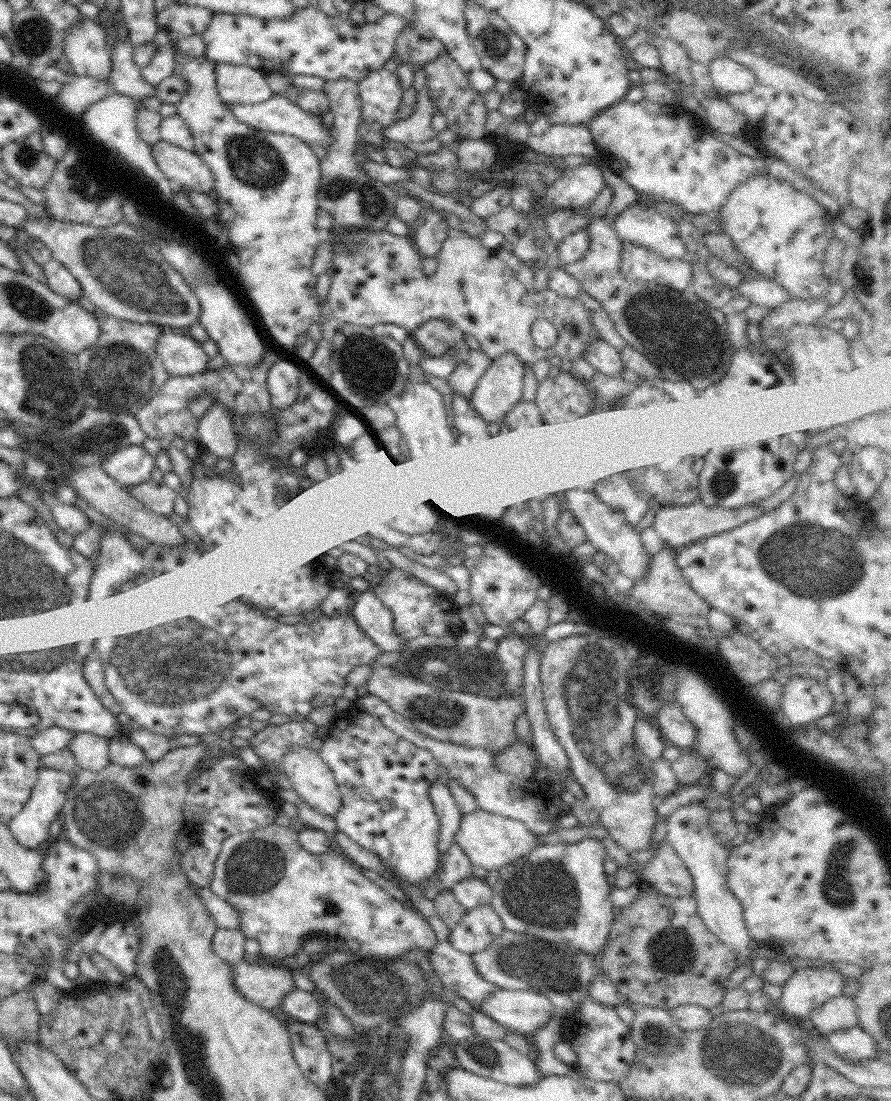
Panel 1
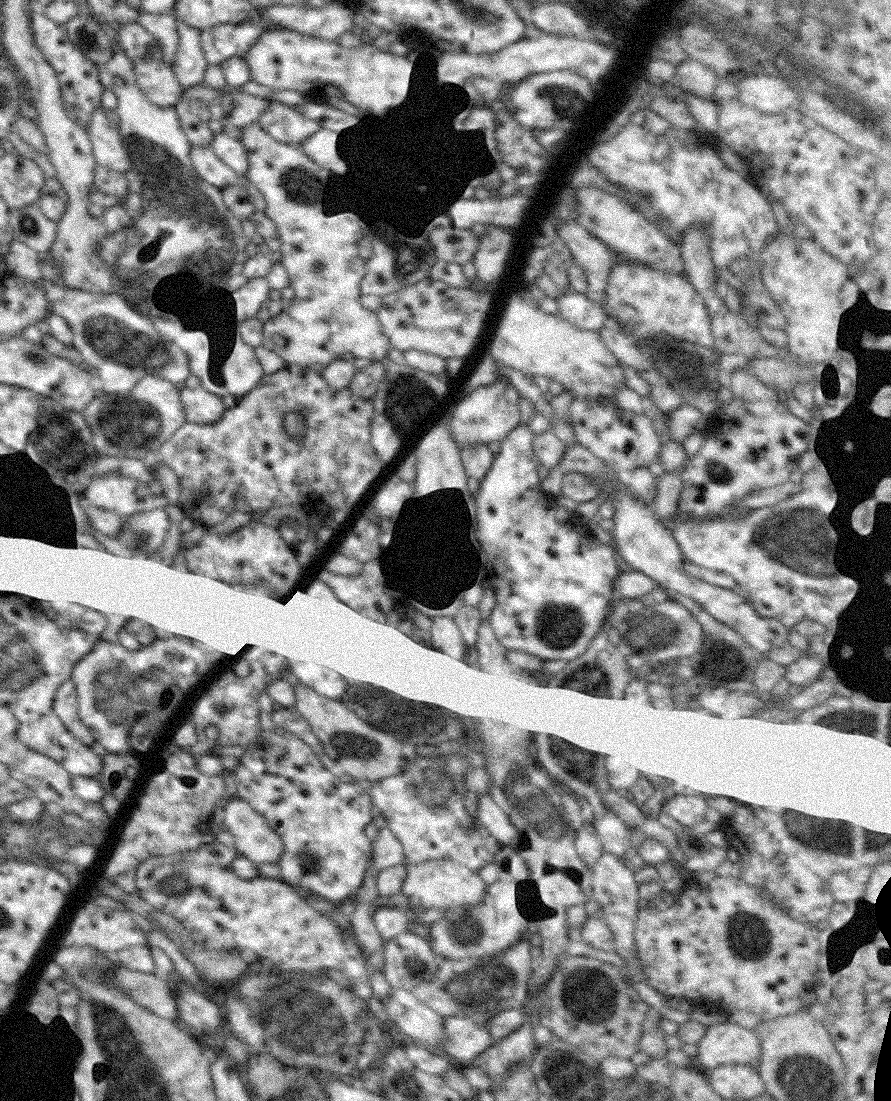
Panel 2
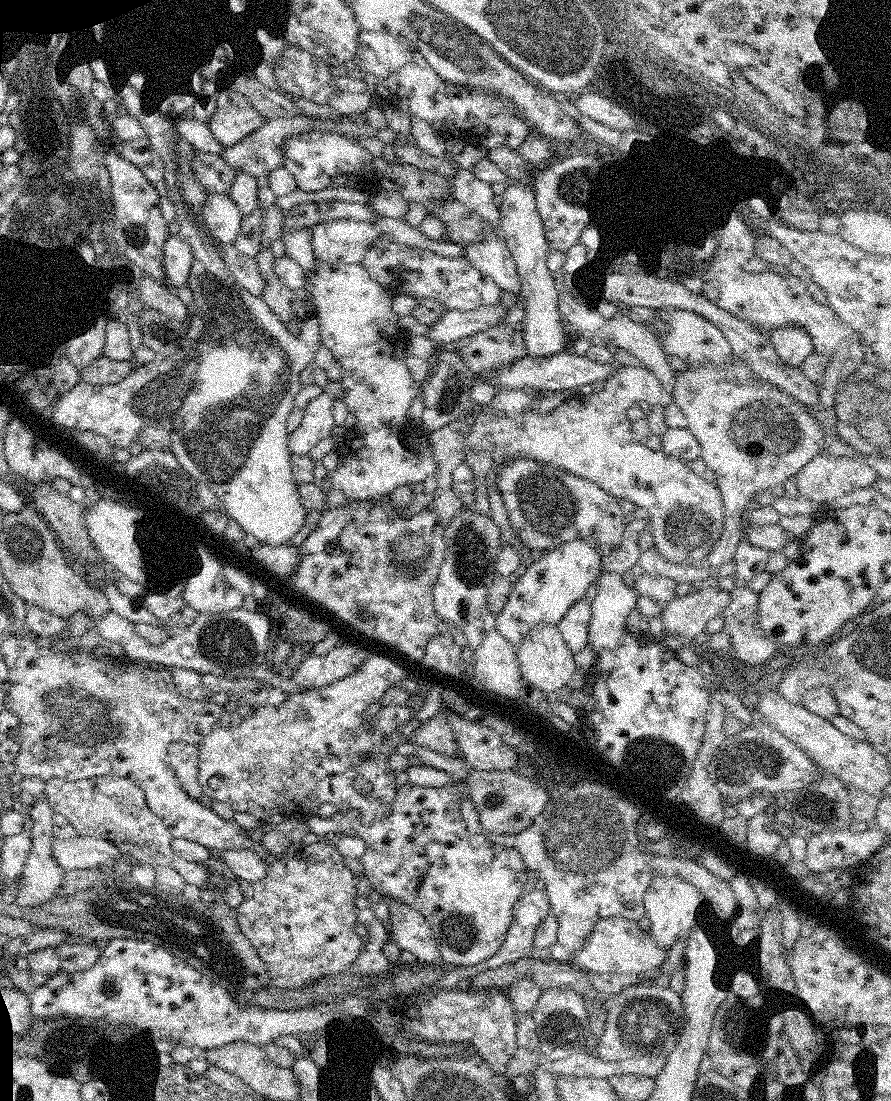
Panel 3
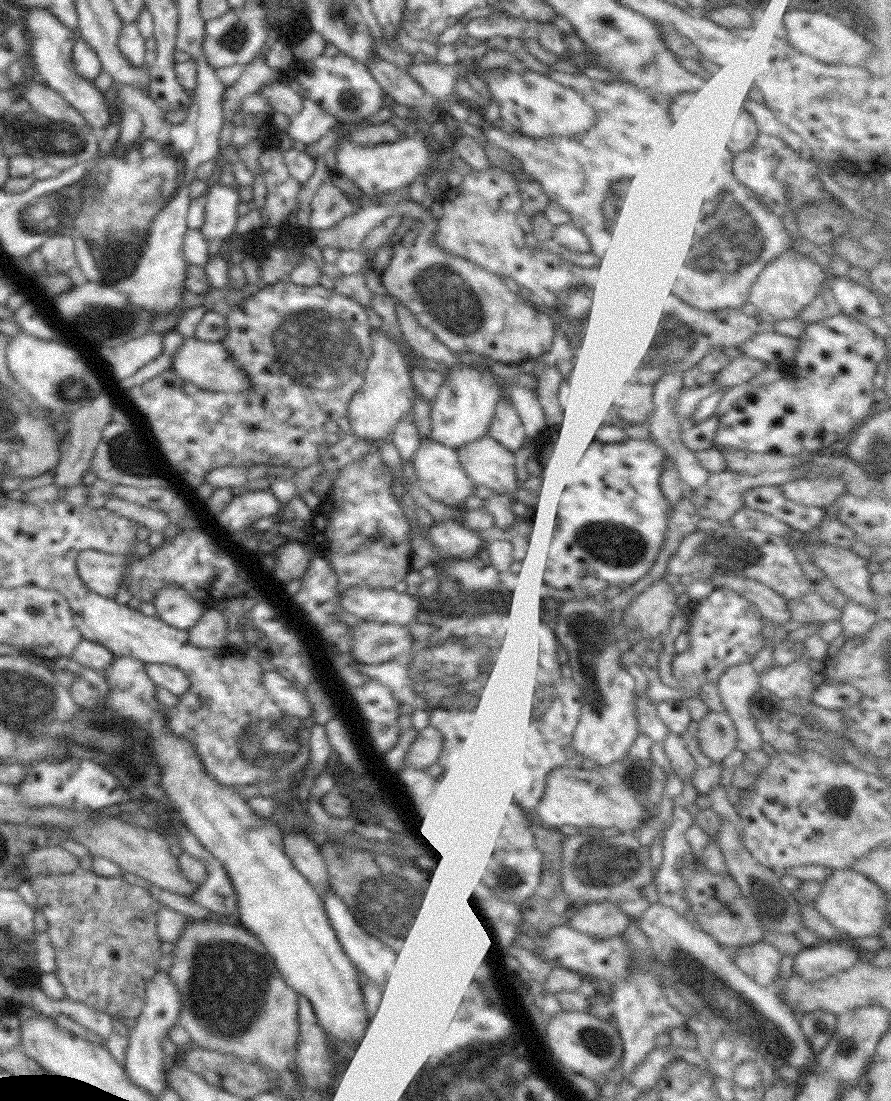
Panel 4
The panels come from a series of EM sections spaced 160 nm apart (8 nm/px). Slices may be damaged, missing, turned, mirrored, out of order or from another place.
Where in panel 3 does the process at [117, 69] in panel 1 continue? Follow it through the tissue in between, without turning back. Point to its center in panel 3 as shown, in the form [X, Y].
[199, 135]

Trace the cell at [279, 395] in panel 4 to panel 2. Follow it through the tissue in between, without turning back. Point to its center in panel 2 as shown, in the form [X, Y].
[221, 452]

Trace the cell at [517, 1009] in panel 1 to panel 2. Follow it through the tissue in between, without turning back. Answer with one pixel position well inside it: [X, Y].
[465, 1040]

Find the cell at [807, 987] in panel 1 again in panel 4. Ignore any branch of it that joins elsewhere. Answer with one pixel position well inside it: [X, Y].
[852, 904]

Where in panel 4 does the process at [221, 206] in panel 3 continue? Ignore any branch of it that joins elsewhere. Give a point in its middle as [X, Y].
[132, 47]

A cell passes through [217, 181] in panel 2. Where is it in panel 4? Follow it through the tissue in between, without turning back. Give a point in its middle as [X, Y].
[101, 26]

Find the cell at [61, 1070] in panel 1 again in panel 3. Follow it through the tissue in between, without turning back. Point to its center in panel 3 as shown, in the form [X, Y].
[59, 1096]

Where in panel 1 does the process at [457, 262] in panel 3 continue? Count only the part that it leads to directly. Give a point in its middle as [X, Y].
[278, 115]

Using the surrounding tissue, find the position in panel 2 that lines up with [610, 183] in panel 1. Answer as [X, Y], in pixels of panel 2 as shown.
[607, 204]

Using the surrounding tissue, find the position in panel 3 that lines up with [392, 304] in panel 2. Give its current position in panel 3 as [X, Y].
[441, 425]

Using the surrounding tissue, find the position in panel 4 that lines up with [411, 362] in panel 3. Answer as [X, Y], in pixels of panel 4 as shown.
[292, 156]

